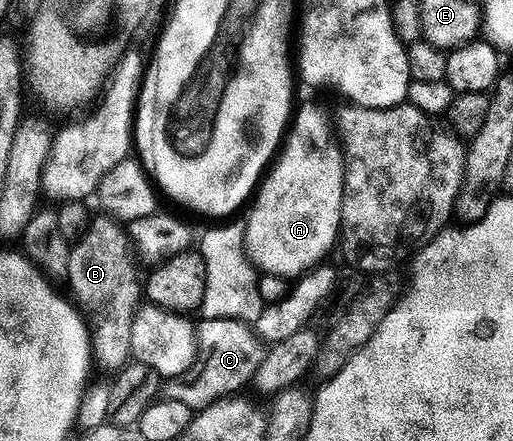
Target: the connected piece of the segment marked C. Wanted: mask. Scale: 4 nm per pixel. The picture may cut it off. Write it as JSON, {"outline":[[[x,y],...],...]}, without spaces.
{"outline":[[[233,318],[200,320],[195,325],[195,358],[184,373],[162,382],[162,396],[177,399],[177,403],[185,403],[192,411],[198,411],[223,397],[238,394],[239,388],[254,378],[264,352],[248,322]]]}

